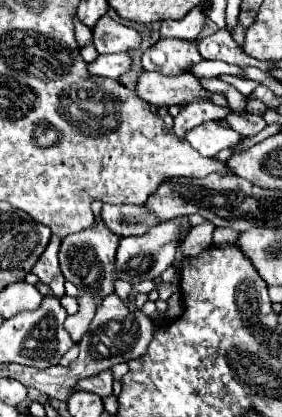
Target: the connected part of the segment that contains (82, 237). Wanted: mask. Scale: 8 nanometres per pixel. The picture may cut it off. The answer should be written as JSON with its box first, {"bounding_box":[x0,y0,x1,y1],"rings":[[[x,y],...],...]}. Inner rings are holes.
{"bounding_box":[59,218,119,342],"rings":[[[95,218],[93,226],[69,234],[61,240],[59,248],[59,264],[65,280],[73,282],[83,294],[79,298],[79,312],[75,316],[69,316],[63,322],[63,328],[71,334],[75,342],[83,338],[87,332],[87,326],[91,322],[91,314],[95,314],[95,306],[99,306],[99,298],[105,298],[107,294],[113,294],[113,282],[115,278],[115,250],[119,244],[119,236],[115,236],[101,218]]]}

